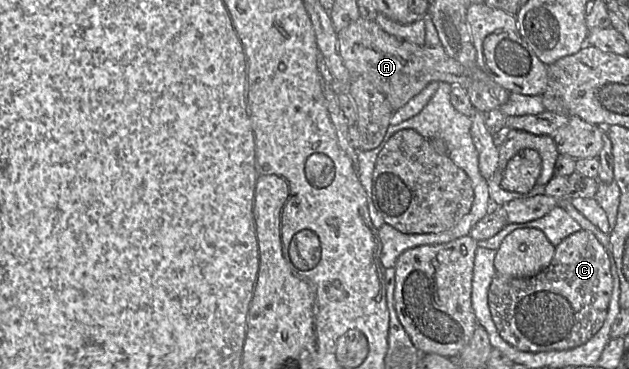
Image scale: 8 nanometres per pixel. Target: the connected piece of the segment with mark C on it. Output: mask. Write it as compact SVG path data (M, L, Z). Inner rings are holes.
M581 229L555 246L551 263L531 277L495 274L488 290L488 306L500 336L524 352L568 350L590 340L603 326L613 290L607 250L590 231Z

